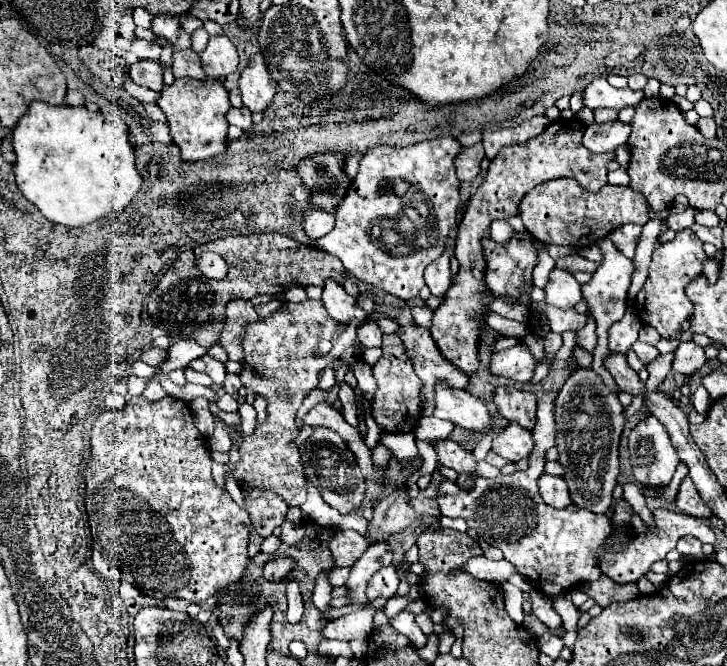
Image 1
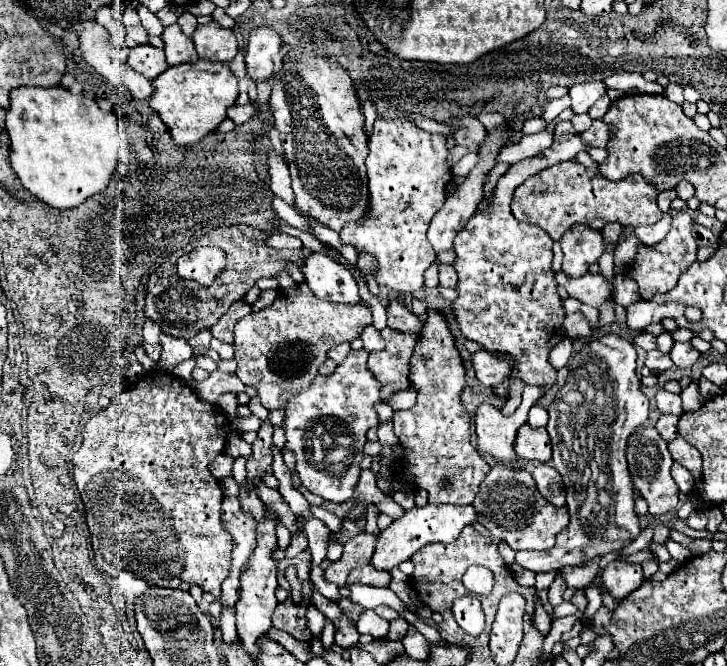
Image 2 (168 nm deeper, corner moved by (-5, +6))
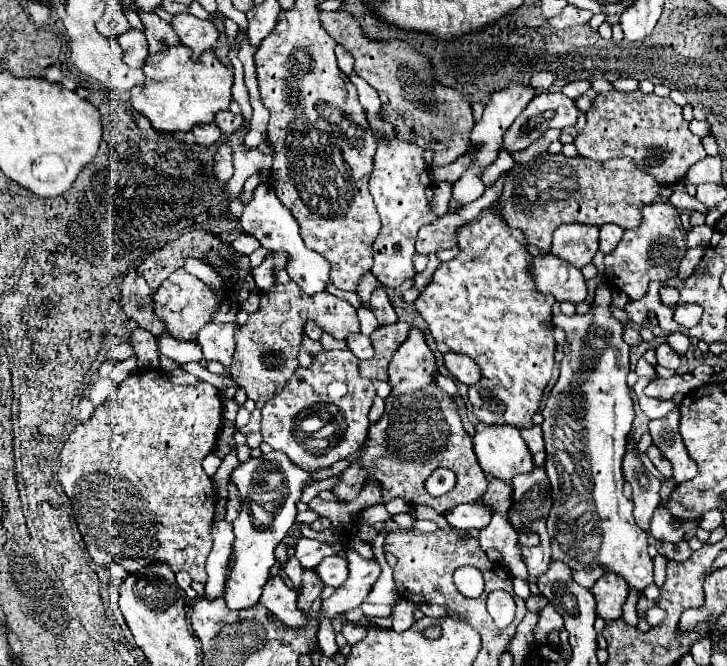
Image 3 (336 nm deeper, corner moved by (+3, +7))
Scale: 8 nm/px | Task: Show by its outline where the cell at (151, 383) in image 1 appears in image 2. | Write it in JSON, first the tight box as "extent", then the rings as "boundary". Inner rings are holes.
{"extent":[158,334,192,372],"boundary":[[[160,334],[160,346],[162,346],[162,358],[160,358],[158,366],[168,372],[192,356],[192,348],[188,346],[188,342],[184,338]]]}

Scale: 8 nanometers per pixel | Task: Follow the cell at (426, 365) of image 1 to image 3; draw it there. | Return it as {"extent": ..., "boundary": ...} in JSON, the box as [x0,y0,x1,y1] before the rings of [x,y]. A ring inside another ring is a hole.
{"extent":[370,287,398,325],"boundary":[[[382,287],[374,289],[372,299],[370,299],[370,309],[376,315],[380,325],[392,325],[392,323],[398,321],[398,315],[394,313],[394,309],[392,309],[392,305],[388,301],[388,295],[386,295],[386,291]]]}

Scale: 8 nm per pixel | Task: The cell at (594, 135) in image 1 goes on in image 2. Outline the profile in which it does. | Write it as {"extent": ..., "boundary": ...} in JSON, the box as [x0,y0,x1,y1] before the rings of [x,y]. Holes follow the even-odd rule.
{"extent":[452,136,590,400],"boundary":[[[572,136],[566,142],[554,142],[550,148],[542,150],[540,154],[520,160],[516,164],[510,166],[510,170],[498,178],[496,186],[494,186],[494,196],[488,198],[488,208],[486,210],[476,210],[474,216],[470,218],[470,222],[466,222],[466,226],[462,228],[462,232],[456,236],[454,240],[454,252],[456,252],[456,262],[454,268],[458,272],[458,296],[452,302],[452,310],[456,316],[456,322],[460,326],[460,332],[466,340],[474,340],[482,346],[482,350],[492,352],[492,354],[508,354],[512,358],[512,372],[508,374],[504,384],[492,386],[492,392],[498,398],[508,400],[508,392],[510,392],[510,378],[522,380],[524,384],[536,384],[542,386],[544,392],[550,390],[556,382],[556,368],[548,362],[548,354],[550,350],[566,338],[564,332],[564,308],[562,308],[562,300],[558,296],[558,284],[554,278],[554,270],[552,270],[552,240],[550,236],[546,236],[546,232],[542,228],[534,228],[530,224],[518,222],[512,212],[510,212],[510,200],[514,190],[532,174],[538,174],[544,168],[550,168],[562,160],[572,160],[580,150],[588,150],[590,146],[586,146],[580,136]]]}

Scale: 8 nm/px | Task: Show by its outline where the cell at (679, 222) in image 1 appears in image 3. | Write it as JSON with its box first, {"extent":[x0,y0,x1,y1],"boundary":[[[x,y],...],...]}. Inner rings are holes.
{"extent":[600,223,624,253],"boundary":[[[614,223],[600,225],[600,251],[610,253],[616,247],[616,243],[622,239],[622,235],[624,235],[624,229],[620,225],[614,225]]]}

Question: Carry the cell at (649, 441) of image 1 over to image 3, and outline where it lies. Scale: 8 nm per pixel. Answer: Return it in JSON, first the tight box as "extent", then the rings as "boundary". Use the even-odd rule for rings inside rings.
{"extent":[624,451,660,531],"boundary":[[[626,451],[624,455],[624,479],[632,485],[632,501],[634,501],[634,519],[640,529],[648,531],[650,517],[660,503],[660,479],[650,475],[648,469],[640,461],[640,451]]]}

